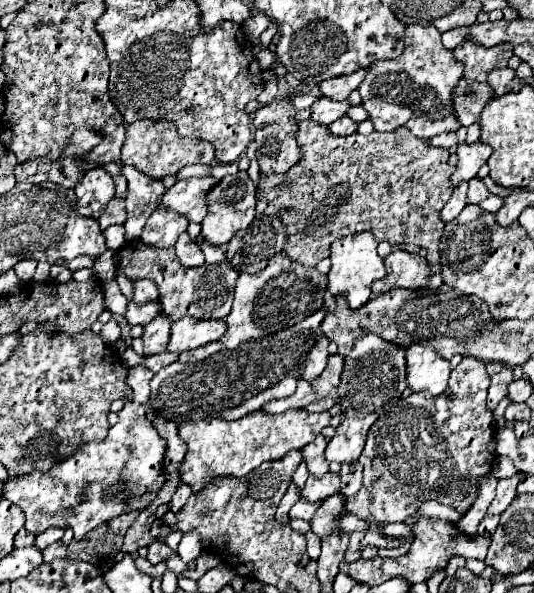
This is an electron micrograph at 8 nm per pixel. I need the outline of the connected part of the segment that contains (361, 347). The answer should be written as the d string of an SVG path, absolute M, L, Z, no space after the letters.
M364 335L356 341L352 353L346 357L342 381L338 385L340 405L342 405L342 423L336 429L334 439L326 447L326 461L338 463L356 463L370 425L390 407L390 401L400 399L404 391L404 349L380 339L378 335Z

